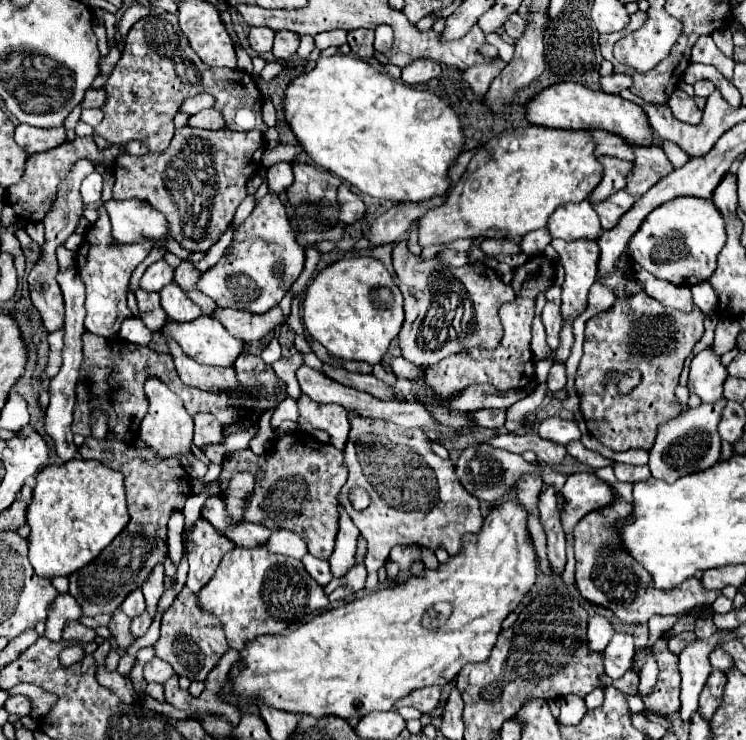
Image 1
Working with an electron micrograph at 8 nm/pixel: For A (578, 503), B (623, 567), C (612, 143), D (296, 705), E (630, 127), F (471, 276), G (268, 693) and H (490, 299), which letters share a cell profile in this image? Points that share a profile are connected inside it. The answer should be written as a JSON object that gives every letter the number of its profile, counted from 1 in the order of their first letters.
{"A":1,"B":2,"C":3,"D":4,"E":5,"F":6,"G":4,"H":6}

